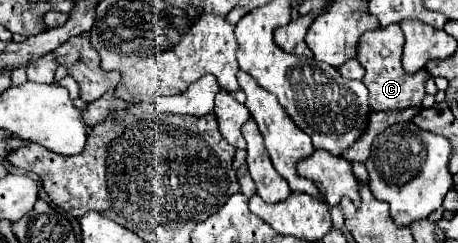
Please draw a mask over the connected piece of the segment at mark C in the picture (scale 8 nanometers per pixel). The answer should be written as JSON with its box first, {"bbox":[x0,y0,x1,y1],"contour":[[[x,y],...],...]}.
{"bbox":[356,24,430,110],"contour":[[[390,24],[386,28],[376,28],[372,32],[362,34],[358,42],[358,52],[356,60],[362,64],[366,70],[364,74],[364,84],[370,90],[370,110],[404,110],[404,108],[420,108],[422,98],[426,96],[424,84],[430,78],[426,70],[408,74],[402,68],[402,44],[404,44],[404,34],[398,24]]]}

